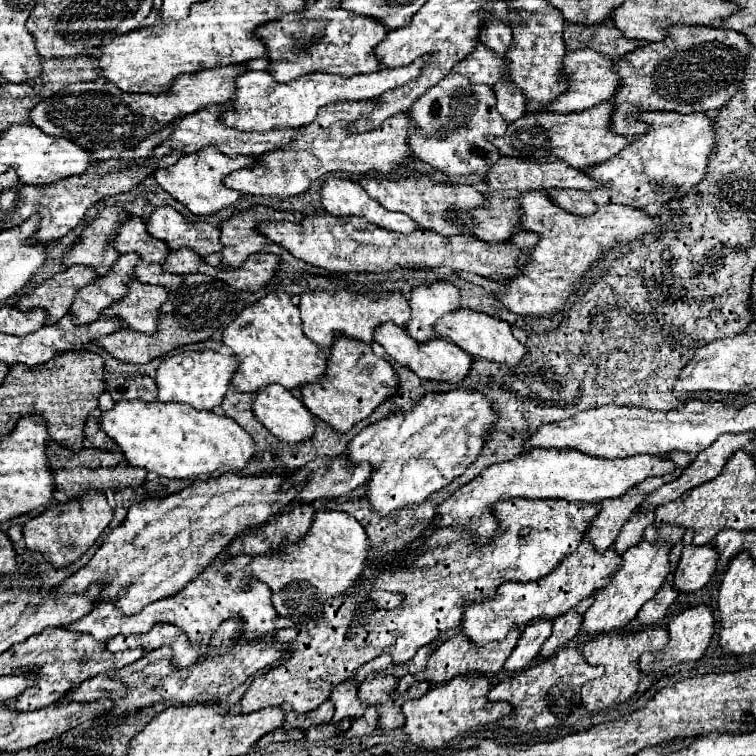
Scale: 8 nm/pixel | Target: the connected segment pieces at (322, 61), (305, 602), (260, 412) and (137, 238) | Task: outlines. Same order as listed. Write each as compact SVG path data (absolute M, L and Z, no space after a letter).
M335 8L327 18L325 14L319 20L303 18L303 14L285 14L277 20L271 20L255 30L255 36L267 48L267 60L271 68L267 72L281 84L291 82L309 72L329 72L337 76L355 76L381 70L379 60L373 54L373 48L385 38L387 30L373 18L357 16L349 10Z
M317 510L307 536L297 544L281 546L277 554L257 556L245 568L245 582L259 578L271 590L271 602L279 616L301 624L323 618L323 604L327 598L347 594L367 570L369 540L363 526L347 512Z
M279 384L255 392L251 404L255 418L281 442L303 442L313 436L315 418L299 398Z
M129 216L117 230L113 248L119 254L139 254L139 262L135 266L135 278L139 282L159 284L167 290L175 290L181 284L181 276L169 274L161 268L161 262L165 262L169 248L161 240L155 240L151 234L147 234L147 224L143 218Z

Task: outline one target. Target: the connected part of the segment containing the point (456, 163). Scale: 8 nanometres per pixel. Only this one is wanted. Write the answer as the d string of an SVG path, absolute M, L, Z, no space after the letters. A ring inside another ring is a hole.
M451 72L429 88L409 108L409 148L411 152L441 170L449 180L469 174L485 176L497 162L499 150L489 138L503 136L507 122L495 108L495 94L487 84L469 84L465 76Z

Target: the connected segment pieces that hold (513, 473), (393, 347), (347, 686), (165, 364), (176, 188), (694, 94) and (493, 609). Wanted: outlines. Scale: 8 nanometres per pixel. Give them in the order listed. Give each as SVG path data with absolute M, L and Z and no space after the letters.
M535 448L529 454L515 456L511 462L493 464L481 474L477 474L469 484L457 488L441 506L441 526L461 526L473 530L475 540L485 544L493 538L497 530L497 520L491 514L491 508L497 500L505 498L559 498L567 502L601 502L605 498L619 498L635 484L643 482L649 476L663 476L673 472L671 460L661 460L659 456L629 456L615 460L601 460L595 456L585 456L573 448L565 450L545 450Z
M385 322L385 324L379 324L375 328L375 342L381 344L385 348L385 352L395 362L399 362L401 366L407 366L409 370L413 370L423 380L459 382L469 374L469 368L471 368L471 356L465 354L459 346L455 346L447 338L433 338L433 340L427 340L427 342L417 342L411 336L407 336L405 328L401 328L393 322Z
M353 678L341 682L337 688L333 688L331 692L331 700L335 704L335 716L333 716L333 722L341 722L343 718L357 718L365 712L367 704L361 702L357 698L357 688L359 688L359 682L355 682Z
M203 350L203 352L181 352L175 356L169 356L161 362L157 368L157 388L161 402L183 402L191 404L197 410L213 410L223 402L223 396L227 392L227 386L237 370L237 358L229 354L219 354L215 350Z
M201 148L201 152L195 152L195 154L187 154L187 156L181 156L173 166L169 168L161 168L161 170L155 170L153 172L153 178L157 180L157 184L167 192L171 194L175 200L179 200L183 206L189 208L191 214L197 214L197 216L205 216L205 214L215 214L219 212L221 208L225 206L231 206L233 202L237 202L241 198L241 192L235 192L235 190L229 190L225 184L223 184L223 178L239 168L247 168L255 164L255 158L251 156L237 156L237 158L229 158L225 156L219 148Z
M669 26L667 34L661 42L651 42L645 46L635 48L633 52L619 58L613 66L617 72L621 84L613 96L613 116L611 116L611 128L613 132L633 138L639 134L649 132L649 126L641 120L635 120L635 110L665 110L665 112L707 112L707 110L719 110L727 104L727 100L737 92L739 82L743 78L745 70L745 56L749 54L751 44L749 40L735 32L735 30L723 30L723 28L709 28L709 26Z
M585 536L579 544L579 548L565 556L557 570L551 574L535 580L535 582L505 582L499 586L497 594L491 600L479 602L479 604L467 604L461 626L463 634L467 634L477 644L487 642L501 642L511 628L519 628L531 620L537 618L557 618L565 614L569 608L573 608L583 598L591 596L593 590L599 590L607 586L613 578L613 574L621 568L621 554L615 550L615 546L609 546L603 554L593 548L593 542L589 536Z

